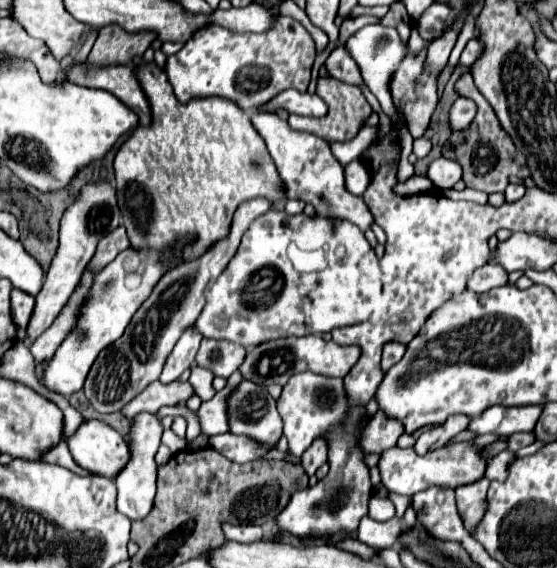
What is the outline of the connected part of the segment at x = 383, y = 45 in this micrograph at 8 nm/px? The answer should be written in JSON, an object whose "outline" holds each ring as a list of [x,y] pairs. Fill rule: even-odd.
{"outline":[[[380,24],[364,26],[352,38],[348,38],[346,50],[356,60],[358,68],[362,72],[362,78],[364,78],[368,90],[378,98],[378,102],[382,106],[382,112],[390,118],[395,118],[396,108],[394,108],[394,102],[392,102],[392,96],[390,96],[390,90],[388,90],[388,82],[390,82],[390,76],[394,74],[394,70],[398,68],[400,60],[404,58],[404,50],[406,50],[406,46],[402,44],[398,32],[394,32],[394,28],[384,28]]]}

